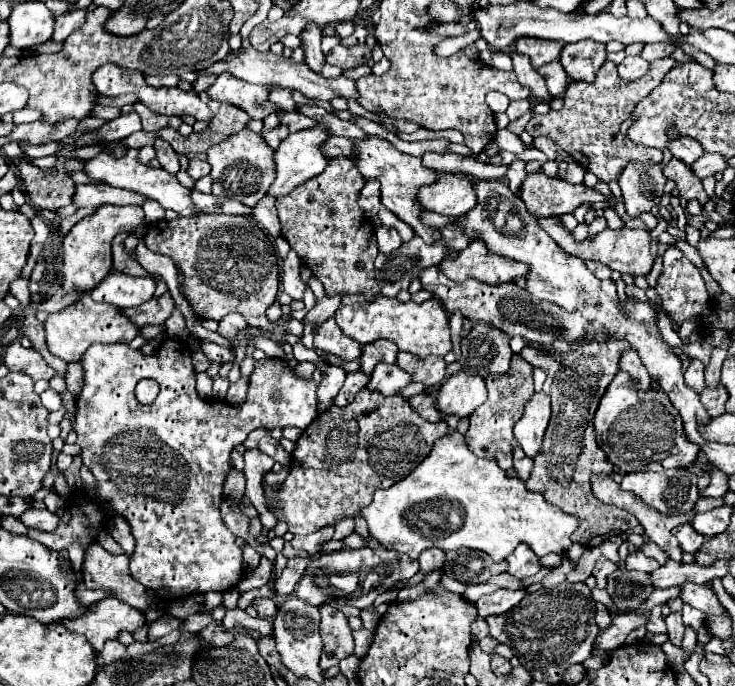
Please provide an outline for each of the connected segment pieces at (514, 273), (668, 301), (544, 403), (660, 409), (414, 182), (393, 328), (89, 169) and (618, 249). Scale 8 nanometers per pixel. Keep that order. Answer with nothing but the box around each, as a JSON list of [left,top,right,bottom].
[[438,241,528,283],[656,245,712,325],[514,393,552,457],[594,371,700,471],[352,135,440,243],[334,295,450,359],[84,149,198,215],[538,217,652,275]]

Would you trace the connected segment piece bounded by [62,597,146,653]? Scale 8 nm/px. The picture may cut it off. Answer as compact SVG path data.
M106 597L94 605L90 611L82 615L82 619L64 619L62 625L74 633L80 633L88 639L88 643L100 653L106 639L116 639L120 629L128 629L130 633L144 625L144 613L122 603L116 597Z

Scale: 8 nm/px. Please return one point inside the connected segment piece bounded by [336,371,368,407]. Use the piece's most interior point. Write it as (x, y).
(356, 381)

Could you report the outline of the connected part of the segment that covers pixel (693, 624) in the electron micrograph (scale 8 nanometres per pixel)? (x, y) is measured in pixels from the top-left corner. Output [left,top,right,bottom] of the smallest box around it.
[682,604,706,631]

